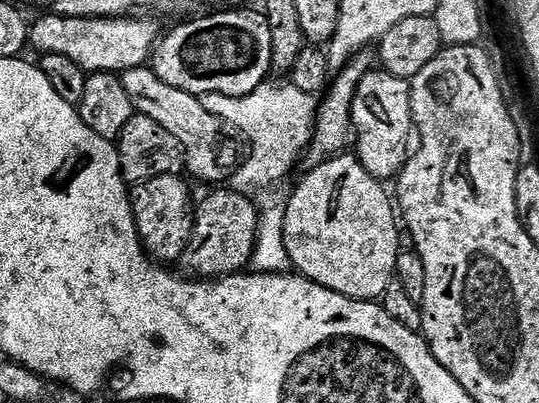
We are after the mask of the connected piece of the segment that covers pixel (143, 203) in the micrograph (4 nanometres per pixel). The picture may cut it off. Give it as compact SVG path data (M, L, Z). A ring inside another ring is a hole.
M174 172L155 176L140 183L131 194L133 219L141 243L145 246L146 254L162 264L180 263L193 231L195 202L194 199L189 199L189 186L179 175L180 173Z

